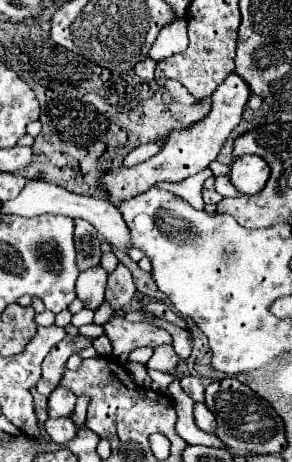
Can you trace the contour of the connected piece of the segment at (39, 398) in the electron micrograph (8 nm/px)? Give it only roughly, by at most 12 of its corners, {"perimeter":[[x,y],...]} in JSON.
{"perimeter":[[31,389],[39,423],[47,421],[47,397]]}

